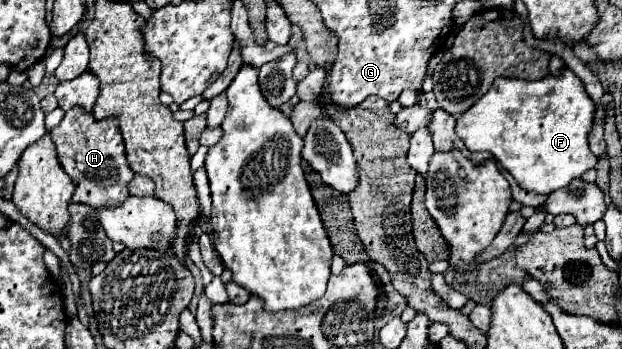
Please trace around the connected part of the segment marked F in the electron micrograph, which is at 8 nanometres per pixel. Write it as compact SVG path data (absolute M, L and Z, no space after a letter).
M564 69L560 77L550 75L542 81L520 81L520 79L494 79L486 95L482 95L466 113L456 121L456 135L464 141L468 151L490 151L502 167L518 181L524 191L552 193L568 187L568 183L598 163L598 157L588 147L588 131L594 121L594 101L588 97L582 81Z

